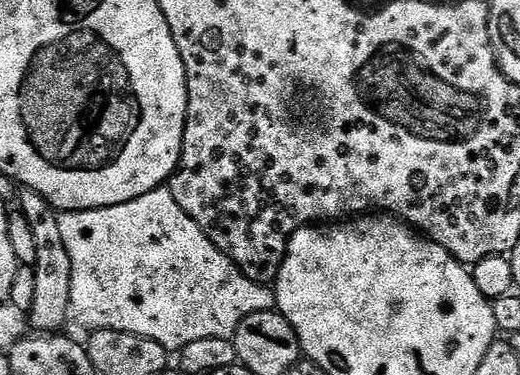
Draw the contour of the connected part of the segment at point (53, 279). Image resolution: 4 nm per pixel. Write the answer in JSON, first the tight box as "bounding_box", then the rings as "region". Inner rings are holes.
{"bounding_box":[17,188,72,335],"region":[[[23,188],[18,197],[17,208],[28,219],[28,227],[32,227],[32,235],[36,238],[36,263],[33,271],[36,275],[36,296],[32,299],[32,307],[28,314],[31,330],[42,335],[50,335],[62,331],[66,320],[71,320],[70,292],[72,291],[72,259],[68,259],[68,247],[64,247],[64,239],[60,235],[58,222],[59,210],[44,199],[36,191]]]}

